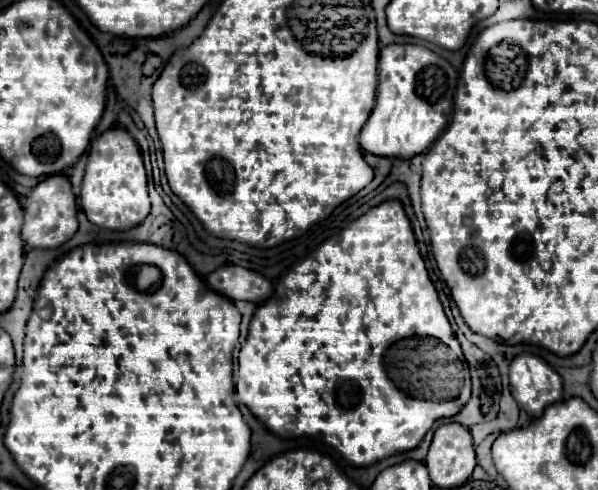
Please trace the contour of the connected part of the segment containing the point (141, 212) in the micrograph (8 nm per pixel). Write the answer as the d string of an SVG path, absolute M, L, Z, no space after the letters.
M113 127L91 143L80 193L81 209L87 213L87 219L103 229L125 231L149 215L151 205L143 159L135 139L123 127Z

